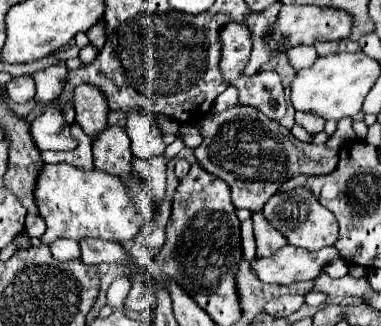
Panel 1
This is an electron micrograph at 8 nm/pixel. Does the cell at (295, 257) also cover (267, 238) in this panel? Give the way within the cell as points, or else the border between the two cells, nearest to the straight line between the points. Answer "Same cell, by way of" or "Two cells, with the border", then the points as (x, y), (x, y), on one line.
Two cells, with the border (256, 258), (266, 258), (268, 257), (268, 255), (273, 255), (277, 250), (280, 250), (281, 248), (283, 248), (283, 246), (286, 246), (288, 243)

